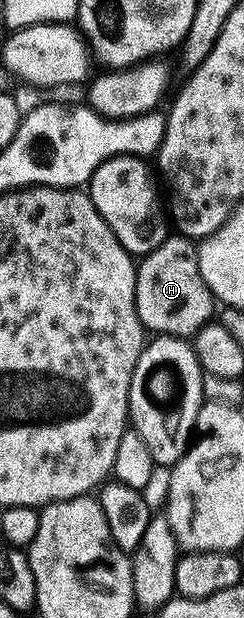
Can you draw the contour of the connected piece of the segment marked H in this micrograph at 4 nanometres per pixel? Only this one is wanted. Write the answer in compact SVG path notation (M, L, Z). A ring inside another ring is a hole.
M168 236L138 268L137 311L144 330L159 337L169 335L189 341L214 320L217 300L201 276L199 248L194 240Z

